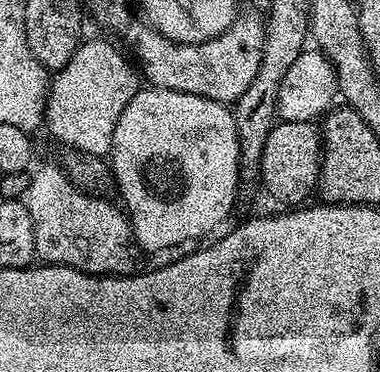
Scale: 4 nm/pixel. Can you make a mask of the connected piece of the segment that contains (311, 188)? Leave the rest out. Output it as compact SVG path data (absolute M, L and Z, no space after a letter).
M278 120L274 124L263 147L261 159L261 176L264 188L269 188L269 193L278 201L281 207L297 207L308 202L309 196L314 196L317 180L321 177L321 155L323 152L323 142L321 130L313 121L287 122Z

